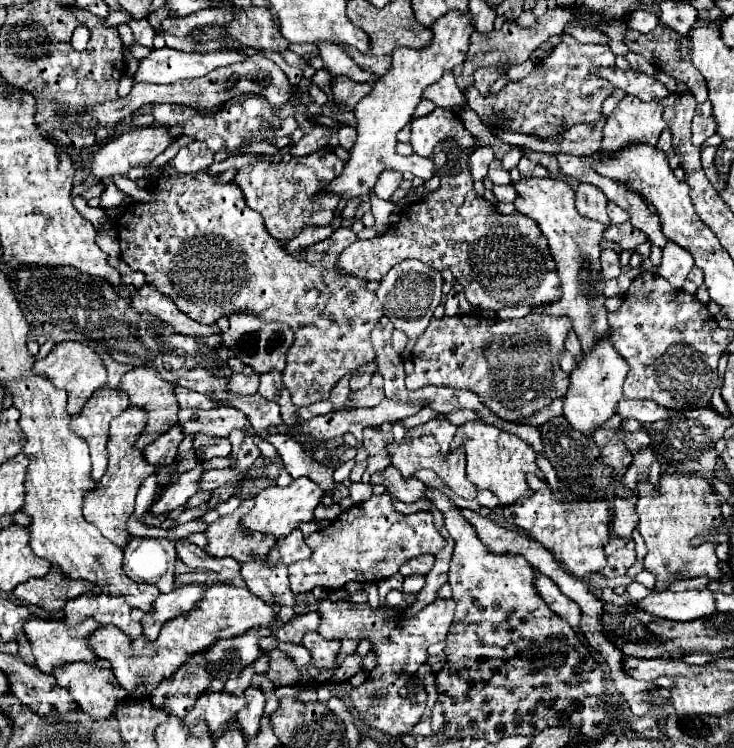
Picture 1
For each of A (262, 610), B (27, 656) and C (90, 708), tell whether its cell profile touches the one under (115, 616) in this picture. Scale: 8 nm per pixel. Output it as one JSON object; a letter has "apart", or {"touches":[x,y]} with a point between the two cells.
{"A":{"touches":[121,630]},"B":"apart","C":"apart"}

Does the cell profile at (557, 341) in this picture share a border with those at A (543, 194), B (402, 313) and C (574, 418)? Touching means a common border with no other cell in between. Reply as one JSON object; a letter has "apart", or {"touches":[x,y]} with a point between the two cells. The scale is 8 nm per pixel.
{"A":{"touches":[558,315]},"B":{"touches":[426,328]},"C":{"touches":[568,386]}}

